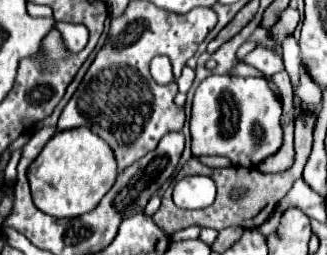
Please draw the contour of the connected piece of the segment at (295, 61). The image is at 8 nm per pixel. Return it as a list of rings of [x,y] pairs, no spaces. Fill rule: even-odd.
[[[293,35],[285,39],[281,47],[285,70],[290,76],[292,85],[295,87],[295,85],[297,85],[297,81],[299,81],[300,51],[298,45],[289,45],[292,43],[298,43],[298,41],[294,38]]]

